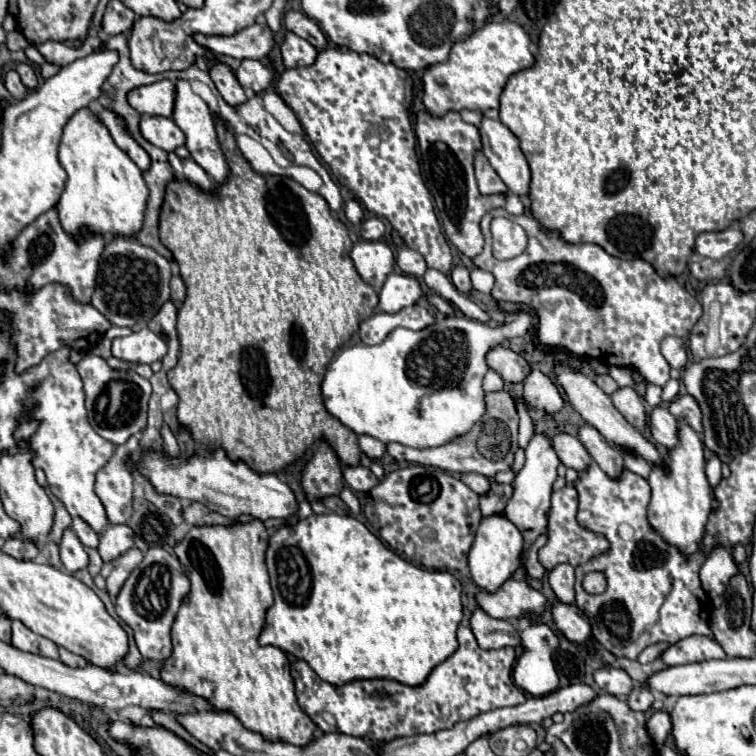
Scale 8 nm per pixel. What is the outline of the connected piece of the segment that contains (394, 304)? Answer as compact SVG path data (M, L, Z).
M391 272L385 280L385 286L379 292L379 310L399 312L407 306L413 306L421 298L421 286L415 276Z

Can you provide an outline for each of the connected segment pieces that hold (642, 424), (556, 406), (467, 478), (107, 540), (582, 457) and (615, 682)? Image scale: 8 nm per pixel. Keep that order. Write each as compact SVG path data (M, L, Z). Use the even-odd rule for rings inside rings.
M621 388L615 394L611 394L611 400L615 404L615 408L625 416L625 420L635 426L637 430L645 430L647 428L647 412L645 406L641 402L641 398L637 396L637 392L633 388Z
M531 370L531 374L523 382L523 402L527 408L545 410L547 414L563 408L563 398L559 388L539 370Z
M465 472L459 476L473 492L477 492L479 496L485 496L491 490L491 480L481 476L481 474L473 474L473 472Z
M119 524L119 526L107 526L107 530L101 534L99 542L99 554L103 562L111 562L119 556L123 556L129 548L133 546L133 532L129 526Z
M559 432L553 436L553 448L559 456L559 460L567 466L573 468L577 472L583 472L589 468L591 464L591 454L587 452L587 448L579 442L577 436L571 436L567 432Z
M605 666L601 670L595 672L595 684L613 696L629 696L633 690L633 680L629 678L629 674L625 670L613 668L613 666Z

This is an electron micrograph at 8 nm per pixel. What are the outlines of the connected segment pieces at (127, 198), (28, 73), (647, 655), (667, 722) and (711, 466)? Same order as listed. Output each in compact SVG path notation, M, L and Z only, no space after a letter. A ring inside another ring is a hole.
M79 110L63 130L59 144L59 162L67 172L65 190L57 202L57 214L63 230L75 240L89 234L135 236L143 226L149 190L135 162L111 140L111 134L99 124L95 112Z
M17 64L15 70L17 70L21 82L25 84L25 88L27 88L29 92L37 88L37 76L35 76L35 68L33 68L31 64Z
M661 642L661 644L653 644L653 646L647 646L641 654L639 654L639 662L641 664L647 664L647 662L651 662L651 660L655 660L655 658L659 658L667 648L669 648L671 644L665 644L665 642Z
M659 710L655 714L651 714L649 722L647 722L647 730L653 738L655 744L665 744L669 732L671 732L671 718L665 710Z
M713 456L709 462L707 462L707 480L709 480L709 486L711 488L717 488L717 484L721 482L721 460L717 456Z

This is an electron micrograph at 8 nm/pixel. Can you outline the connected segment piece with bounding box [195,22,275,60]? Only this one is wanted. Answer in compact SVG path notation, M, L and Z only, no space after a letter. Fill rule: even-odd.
M263 22L247 26L235 36L195 36L195 40L215 54L227 54L237 60L263 60L275 46L273 32Z

